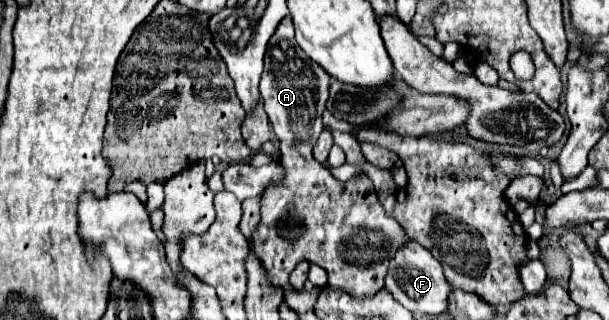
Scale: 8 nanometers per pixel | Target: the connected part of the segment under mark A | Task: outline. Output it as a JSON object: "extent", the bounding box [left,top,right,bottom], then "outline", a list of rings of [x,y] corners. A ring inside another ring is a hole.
{"extent":[252,17,410,297],"outline":[[[286,17],[268,43],[260,79],[264,109],[280,141],[280,161],[286,167],[286,183],[264,191],[258,231],[252,233],[252,251],[266,269],[270,285],[282,291],[292,289],[288,281],[292,269],[300,261],[308,261],[328,273],[330,287],[342,287],[354,297],[370,295],[384,287],[390,259],[410,237],[402,225],[388,219],[366,175],[340,183],[312,157],[312,145],[324,129],[322,113],[326,109],[328,89],[330,75],[298,47],[292,19]],[[356,233],[366,233],[366,249],[348,247],[348,239]]]}

